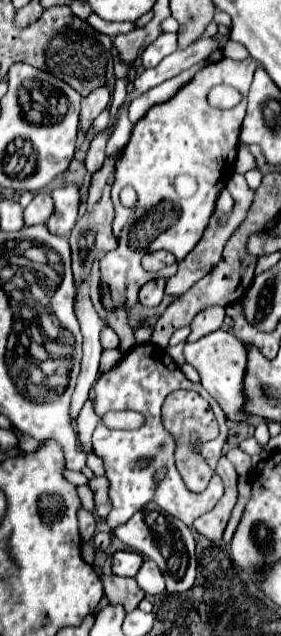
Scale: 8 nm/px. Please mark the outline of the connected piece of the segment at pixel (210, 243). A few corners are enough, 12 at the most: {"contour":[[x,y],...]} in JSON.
{"contour":[[233,173],[235,199],[225,215],[211,215],[197,247],[167,279],[167,295],[179,297],[221,259],[223,247],[245,221],[253,189]]}

